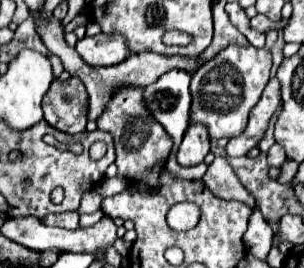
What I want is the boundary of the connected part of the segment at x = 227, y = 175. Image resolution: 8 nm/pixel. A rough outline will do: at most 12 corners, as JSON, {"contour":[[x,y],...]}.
{"contour":[[215,157],[203,183],[219,199],[255,205],[223,157]]}

